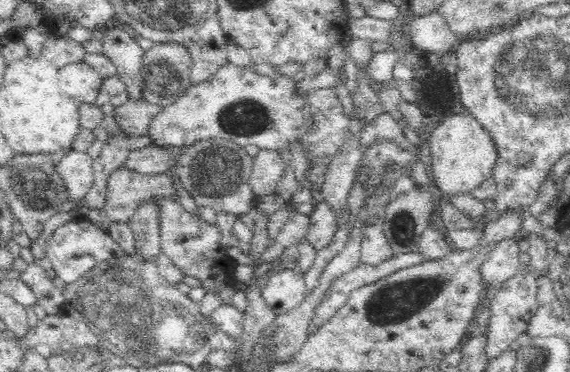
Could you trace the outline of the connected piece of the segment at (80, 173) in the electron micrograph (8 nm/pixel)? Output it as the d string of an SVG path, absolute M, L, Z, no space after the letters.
M71 150L56 163L59 175L63 177L72 200L85 198L93 184L92 160L85 151Z

